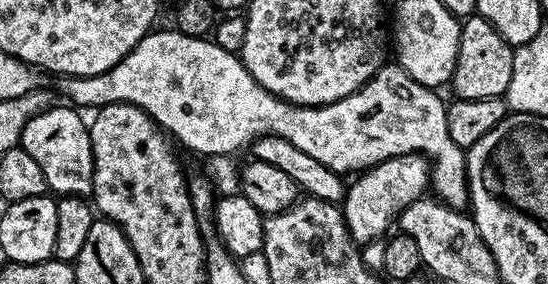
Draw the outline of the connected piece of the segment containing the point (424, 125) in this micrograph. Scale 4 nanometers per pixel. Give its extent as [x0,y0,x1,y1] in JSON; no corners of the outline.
[55,27,469,210]

